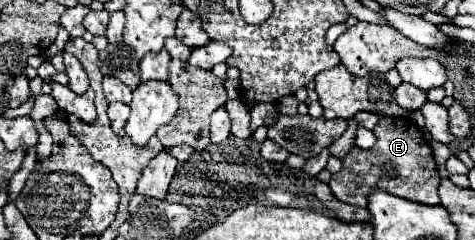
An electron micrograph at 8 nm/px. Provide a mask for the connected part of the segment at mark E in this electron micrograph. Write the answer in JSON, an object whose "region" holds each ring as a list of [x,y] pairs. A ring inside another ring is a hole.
{"region":[[[382,117],[374,127],[374,135],[376,143],[372,149],[364,151],[360,147],[352,147],[348,155],[342,159],[342,169],[332,175],[328,185],[336,195],[336,199],[348,205],[366,207],[368,195],[374,189],[382,189],[386,193],[422,205],[440,205],[438,197],[440,177],[422,129],[408,117],[396,117],[396,119]]]}

